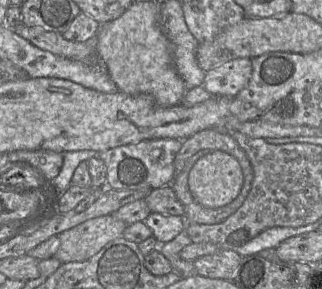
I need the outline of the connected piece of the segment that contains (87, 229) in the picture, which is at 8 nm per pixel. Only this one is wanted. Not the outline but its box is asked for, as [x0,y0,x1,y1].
[54,215,126,263]

